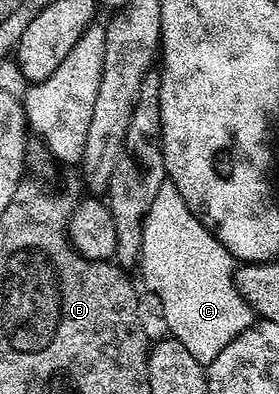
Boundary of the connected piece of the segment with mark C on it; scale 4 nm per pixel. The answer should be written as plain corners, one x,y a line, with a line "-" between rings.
172,182
159,186
143,226
139,273
161,303
168,335
183,342
202,366
208,366
227,342
255,323
253,307
241,297
233,280
234,271
233,255
199,222
187,202
183,202
183,194

